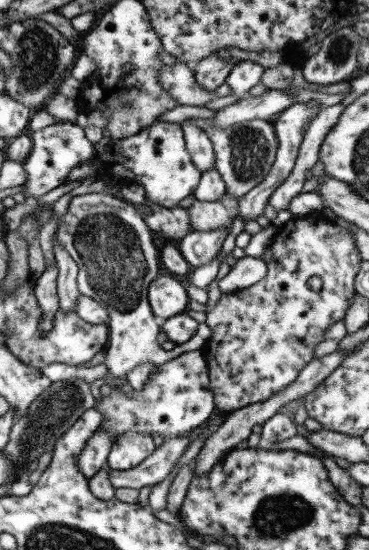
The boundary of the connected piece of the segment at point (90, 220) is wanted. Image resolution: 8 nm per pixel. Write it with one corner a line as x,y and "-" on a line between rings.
103,192
76,195
70,199
67,212
60,217
56,231
58,240
79,267
78,290
81,294
98,301
108,311
109,341
104,364
109,368
111,377
125,378
127,373
140,363
154,362
160,366
184,352
199,350
207,344
212,334
211,328
205,322
199,324
197,333
189,341
177,344
172,350
166,351
157,344
161,321
152,312
148,300
148,287
164,271
160,261
160,249
155,246
151,229
143,221
144,215
135,206
127,204
121,196
115,197

